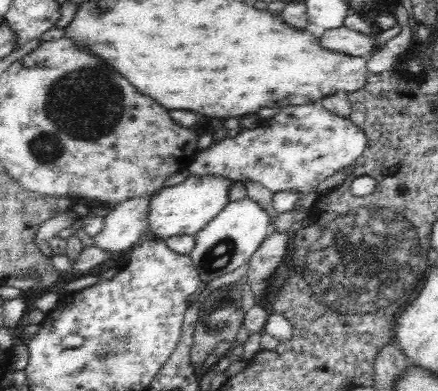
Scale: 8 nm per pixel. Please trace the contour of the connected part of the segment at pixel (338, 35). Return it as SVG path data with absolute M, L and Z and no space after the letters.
M344 26L324 31L318 37L318 44L328 52L356 57L365 57L376 47L372 38Z

